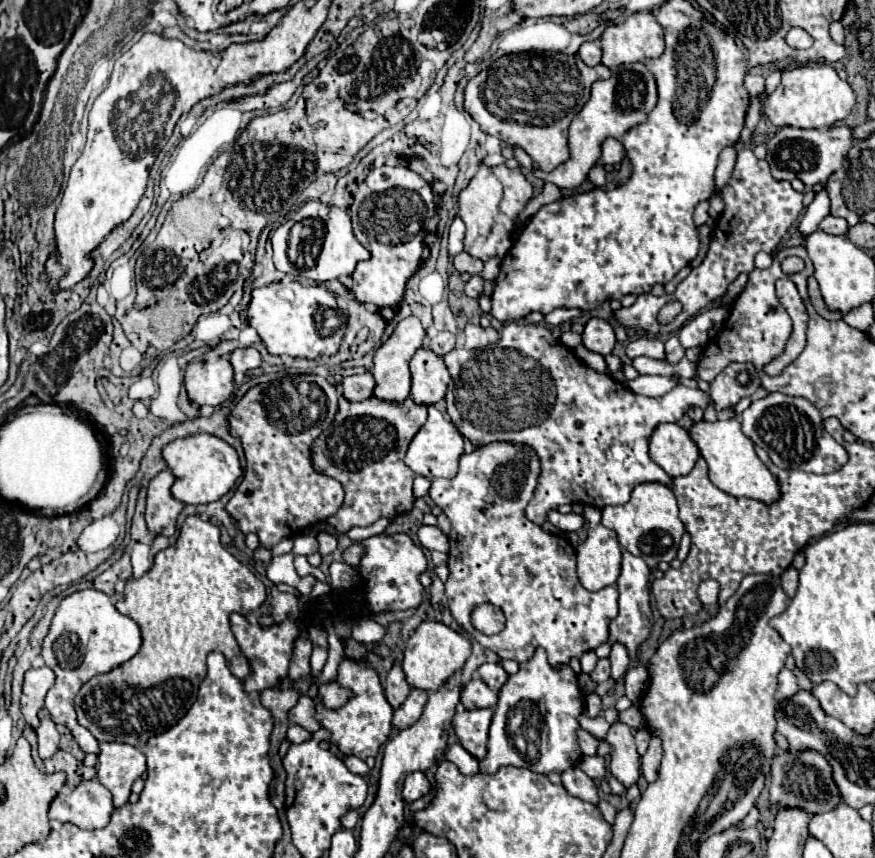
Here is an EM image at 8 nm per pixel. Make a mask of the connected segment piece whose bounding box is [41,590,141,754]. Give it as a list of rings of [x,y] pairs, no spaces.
[[[81,590],[61,600],[41,650],[45,666],[49,666],[57,676],[55,686],[47,692],[45,708],[51,712],[55,724],[63,724],[71,730],[75,742],[85,754],[97,754],[99,742],[87,728],[83,728],[77,722],[75,712],[77,692],[89,678],[109,672],[127,662],[129,658],[133,658],[139,652],[139,648],[141,648],[141,630],[137,622],[131,620],[129,616],[119,614],[107,594],[99,590]]]

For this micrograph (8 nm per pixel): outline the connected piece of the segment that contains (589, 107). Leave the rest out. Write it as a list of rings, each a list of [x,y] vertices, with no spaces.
[[[623,64],[619,66],[609,80],[599,80],[591,88],[591,98],[583,106],[583,110],[573,118],[569,126],[569,150],[571,158],[555,168],[553,172],[543,172],[532,167],[530,156],[522,149],[514,146],[514,157],[525,168],[530,169],[537,178],[543,182],[551,182],[559,188],[577,188],[589,174],[589,170],[595,166],[599,154],[601,154],[601,142],[609,136],[621,138],[629,128],[635,124],[641,124],[647,120],[649,112],[657,104],[657,84],[653,74],[647,70],[645,64]]]

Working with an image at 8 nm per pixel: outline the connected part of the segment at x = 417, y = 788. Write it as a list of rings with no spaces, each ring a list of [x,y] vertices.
[[[413,772],[411,776],[405,778],[405,784],[403,784],[403,800],[409,804],[413,800],[419,800],[419,798],[427,796],[429,790],[431,790],[431,784],[425,778],[425,774],[423,772]]]

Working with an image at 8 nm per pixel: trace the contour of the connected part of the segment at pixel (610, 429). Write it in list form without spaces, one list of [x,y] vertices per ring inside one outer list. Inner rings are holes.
[[[511,322],[501,330],[499,342],[483,348],[483,350],[463,350],[455,348],[443,356],[445,366],[451,374],[451,382],[447,388],[447,408],[455,428],[473,444],[485,446],[491,442],[513,442],[527,446],[537,452],[541,474],[531,502],[525,508],[527,520],[535,524],[543,524],[549,510],[557,510],[563,504],[587,504],[595,508],[625,504],[631,498],[633,486],[643,482],[659,482],[673,488],[673,478],[665,474],[647,454],[649,438],[659,424],[679,422],[689,408],[707,408],[711,396],[699,388],[679,386],[671,392],[649,398],[631,392],[621,382],[613,380],[609,374],[599,374],[593,368],[581,364],[575,352],[563,346],[559,340],[551,336],[551,332],[533,322]],[[549,382],[555,386],[555,396],[549,396]]]

